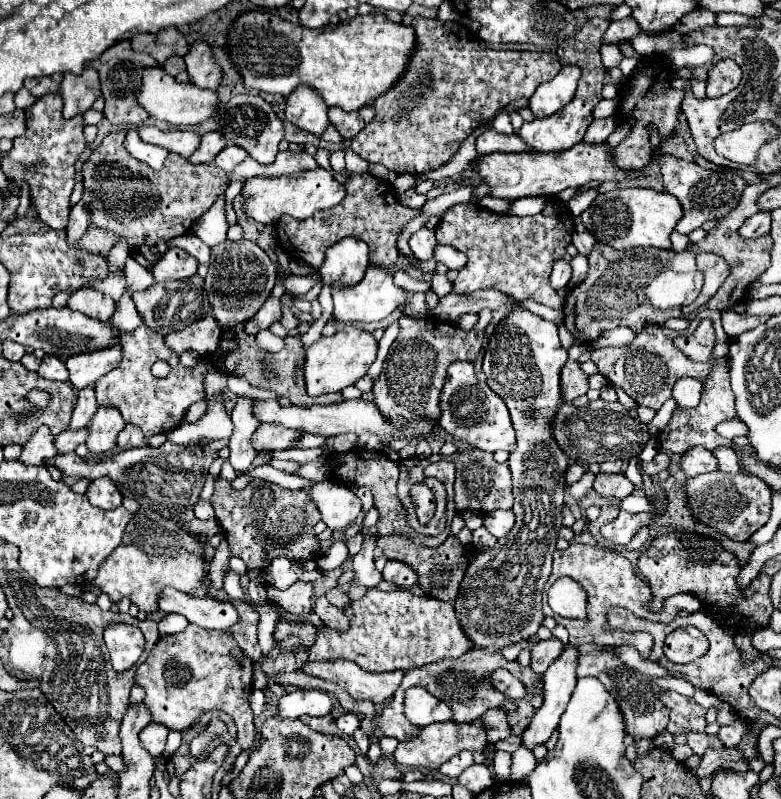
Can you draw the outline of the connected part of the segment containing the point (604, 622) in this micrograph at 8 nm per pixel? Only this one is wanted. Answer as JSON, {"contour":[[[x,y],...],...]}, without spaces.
{"contour":[[[580,542],[570,544],[566,550],[556,550],[554,552],[554,570],[552,570],[552,576],[548,578],[548,582],[544,586],[546,588],[544,594],[562,576],[568,576],[568,578],[576,580],[588,594],[588,608],[586,608],[588,610],[588,620],[570,620],[570,618],[556,616],[556,622],[568,628],[570,644],[576,644],[576,646],[582,646],[582,644],[588,644],[588,642],[598,642],[598,644],[604,644],[604,646],[634,646],[634,648],[638,648],[642,658],[648,658],[650,648],[652,648],[652,636],[648,632],[624,632],[620,628],[612,630],[608,626],[608,610],[612,606],[626,608],[632,614],[636,614],[640,618],[646,618],[646,620],[666,622],[666,624],[672,622],[680,610],[694,614],[702,608],[702,604],[696,596],[676,594],[676,596],[670,596],[670,598],[664,600],[662,610],[652,612],[650,606],[648,606],[650,600],[652,600],[652,592],[650,592],[648,584],[634,572],[634,566],[632,566],[630,560],[626,560],[618,552],[588,546],[588,544],[580,544]]]}

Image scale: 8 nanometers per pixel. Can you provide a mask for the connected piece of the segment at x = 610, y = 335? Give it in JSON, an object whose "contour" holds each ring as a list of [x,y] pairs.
{"contour":[[[626,327],[612,328],[606,330],[598,336],[598,340],[594,340],[590,346],[592,348],[604,348],[604,346],[628,346],[632,340],[636,338],[636,334]]]}

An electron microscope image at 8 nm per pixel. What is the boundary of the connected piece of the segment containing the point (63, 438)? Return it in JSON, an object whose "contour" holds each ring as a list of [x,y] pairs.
{"contour":[[[86,428],[84,430],[64,430],[62,434],[58,434],[54,438],[54,444],[56,444],[56,450],[58,454],[66,454],[66,452],[74,452],[74,448],[78,444],[82,444],[86,440],[88,432]]]}

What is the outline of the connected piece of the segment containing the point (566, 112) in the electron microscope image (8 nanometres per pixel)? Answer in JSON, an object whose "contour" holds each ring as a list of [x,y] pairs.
{"contour":[[[590,18],[584,22],[584,26],[570,38],[566,38],[560,46],[558,46],[558,58],[560,62],[566,66],[566,64],[574,64],[582,70],[582,76],[578,80],[578,88],[576,88],[576,94],[572,98],[572,102],[568,106],[564,106],[560,112],[556,112],[554,116],[550,118],[544,118],[544,120],[532,120],[532,122],[526,122],[522,128],[520,128],[520,136],[526,140],[528,146],[536,148],[538,152],[558,152],[558,150],[566,150],[566,148],[572,148],[576,146],[576,142],[582,142],[584,138],[584,132],[586,128],[590,126],[590,122],[594,120],[592,116],[592,110],[594,106],[602,100],[602,78],[604,78],[604,64],[600,60],[600,44],[602,44],[602,36],[604,32],[608,30],[608,20],[604,18]]]}

